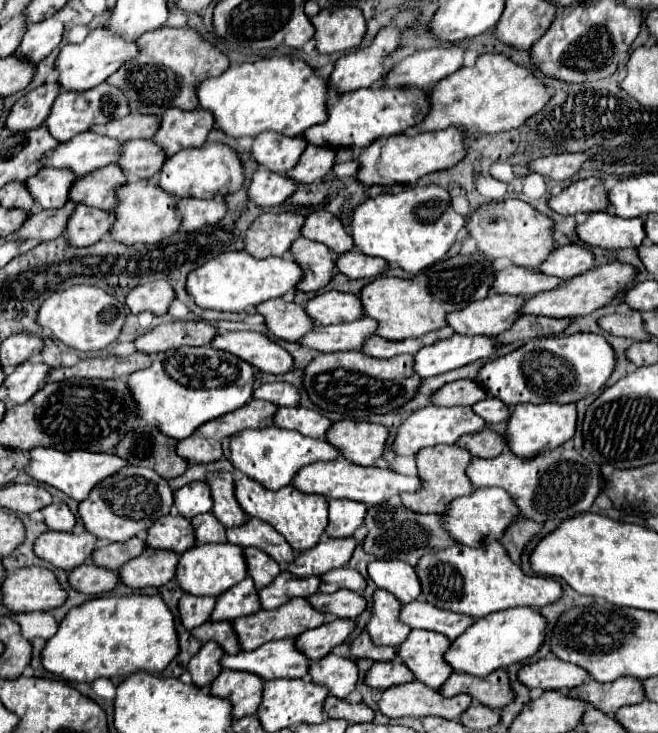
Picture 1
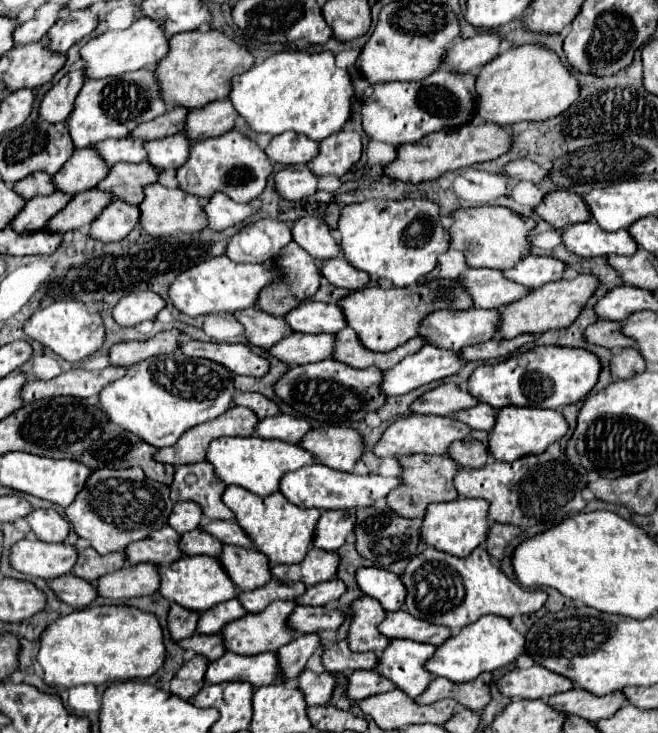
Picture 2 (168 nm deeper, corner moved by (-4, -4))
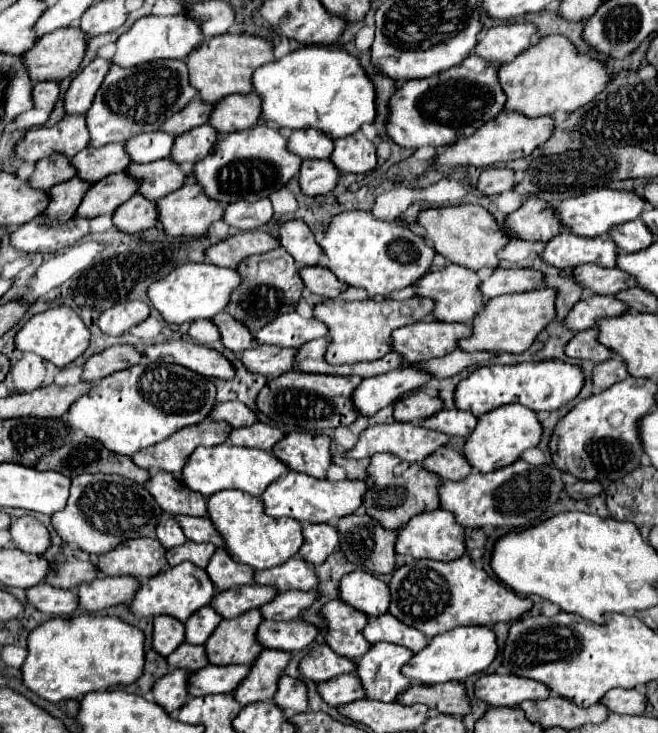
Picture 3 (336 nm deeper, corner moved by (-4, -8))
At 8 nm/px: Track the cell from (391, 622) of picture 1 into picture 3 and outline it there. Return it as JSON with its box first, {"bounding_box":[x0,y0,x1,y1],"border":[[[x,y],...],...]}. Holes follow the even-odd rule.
{"bounding_box":[321,600,371,660],"border":[[[341,600],[327,602],[321,608],[321,614],[329,622],[327,644],[333,648],[333,652],[353,660],[359,660],[359,656],[367,654],[367,648],[371,648],[367,640],[363,640],[363,628],[369,620],[367,614],[357,612]]]}

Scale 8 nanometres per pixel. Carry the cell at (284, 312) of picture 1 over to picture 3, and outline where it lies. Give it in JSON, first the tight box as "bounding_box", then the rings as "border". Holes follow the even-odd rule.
{"bounding_box":[213,312,255,352],"border":[[[219,312],[217,316],[213,316],[213,322],[217,324],[217,328],[221,332],[221,340],[229,350],[243,352],[243,350],[255,346],[255,342],[251,342],[251,336],[253,336],[251,330],[245,324],[239,324],[231,314]]]}

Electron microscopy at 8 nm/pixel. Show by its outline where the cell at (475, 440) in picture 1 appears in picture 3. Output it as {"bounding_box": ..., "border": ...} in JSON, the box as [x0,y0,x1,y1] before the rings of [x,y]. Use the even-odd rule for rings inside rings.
{"bounding_box":[423,446,471,480],"border":[[[443,446],[435,450],[429,458],[423,460],[423,466],[431,472],[435,472],[443,480],[463,480],[471,474],[471,464],[463,460],[461,452],[455,452],[449,446]]]}

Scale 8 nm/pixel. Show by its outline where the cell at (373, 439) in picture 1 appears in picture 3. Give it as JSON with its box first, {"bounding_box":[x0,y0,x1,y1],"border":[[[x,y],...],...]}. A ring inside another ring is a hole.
{"bounding_box":[273,432,333,478],"border":[[[291,432],[275,444],[273,454],[287,462],[291,470],[305,472],[315,478],[327,478],[327,470],[333,464],[331,438],[325,434]]]}

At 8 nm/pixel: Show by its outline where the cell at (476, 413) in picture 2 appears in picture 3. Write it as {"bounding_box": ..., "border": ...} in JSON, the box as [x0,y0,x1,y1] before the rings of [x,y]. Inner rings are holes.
{"bounding_box":[419,408,477,436],"border":[[[453,408],[453,410],[441,410],[435,416],[425,418],[419,424],[423,424],[425,428],[431,428],[431,430],[445,432],[449,436],[469,436],[469,432],[475,430],[475,422],[477,422],[477,418],[471,412]]]}

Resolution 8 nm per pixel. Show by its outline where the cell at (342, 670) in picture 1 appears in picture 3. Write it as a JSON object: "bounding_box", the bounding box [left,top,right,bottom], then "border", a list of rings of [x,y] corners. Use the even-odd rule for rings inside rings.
{"bounding_box":[275,674,309,714],"border":[[[283,674],[279,678],[279,690],[275,694],[275,704],[291,714],[307,712],[307,706],[309,706],[307,684],[303,680],[295,680],[295,678]]]}

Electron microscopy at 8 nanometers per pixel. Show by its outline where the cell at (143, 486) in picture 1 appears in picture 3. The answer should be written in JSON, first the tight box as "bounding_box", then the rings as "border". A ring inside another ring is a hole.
{"bounding_box":[51,474,163,554],"border":[[[79,474],[73,478],[71,496],[65,510],[55,512],[51,522],[59,536],[89,554],[103,554],[123,544],[123,540],[151,536],[155,538],[155,524],[159,524],[163,510],[143,484],[135,484],[125,476],[115,474]]]}

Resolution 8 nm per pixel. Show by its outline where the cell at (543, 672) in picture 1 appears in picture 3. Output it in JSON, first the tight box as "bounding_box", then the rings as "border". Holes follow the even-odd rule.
{"bounding_box":[475,674,551,706],"border":[[[487,674],[475,684],[475,696],[489,706],[519,706],[525,700],[543,700],[551,694],[545,684],[515,674]]]}

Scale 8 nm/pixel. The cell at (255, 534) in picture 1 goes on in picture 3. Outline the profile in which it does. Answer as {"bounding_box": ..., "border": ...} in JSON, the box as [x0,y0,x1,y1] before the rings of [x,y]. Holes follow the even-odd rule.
{"bounding_box":[177,516,223,548],"border":[[[177,516],[185,536],[193,542],[211,542],[217,548],[223,546],[223,536],[215,532],[215,524],[209,518],[195,518],[195,516]]]}

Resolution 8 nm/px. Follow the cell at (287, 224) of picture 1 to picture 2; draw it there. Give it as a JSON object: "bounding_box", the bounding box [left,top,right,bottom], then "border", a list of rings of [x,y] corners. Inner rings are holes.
{"bounding_box":[225,218,291,264],"border":[[[271,218],[257,220],[231,236],[225,246],[225,256],[233,262],[269,264],[275,260],[275,254],[291,242],[291,238],[291,228],[285,222]]]}

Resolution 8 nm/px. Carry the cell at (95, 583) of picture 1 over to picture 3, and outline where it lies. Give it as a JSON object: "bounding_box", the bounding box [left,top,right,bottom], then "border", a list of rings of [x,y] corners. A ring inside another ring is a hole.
{"bounding_box":[27,582,79,616],"border":[[[41,582],[27,590],[27,600],[41,612],[55,614],[55,616],[71,616],[79,602],[75,592],[67,592],[61,588],[55,588],[47,582]]]}

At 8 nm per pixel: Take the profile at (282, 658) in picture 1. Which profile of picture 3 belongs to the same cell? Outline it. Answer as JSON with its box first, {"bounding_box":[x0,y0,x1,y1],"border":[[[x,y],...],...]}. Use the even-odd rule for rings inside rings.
{"bounding_box":[189,664,251,696],"border":[[[211,664],[191,676],[189,696],[233,692],[245,680],[245,676],[249,672],[251,672],[249,664],[229,664],[229,666],[213,666]]]}

